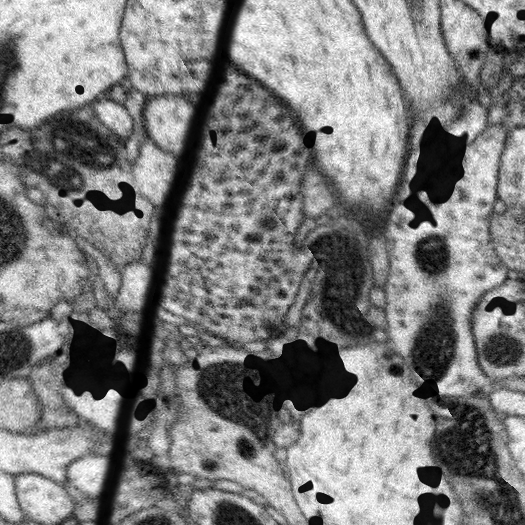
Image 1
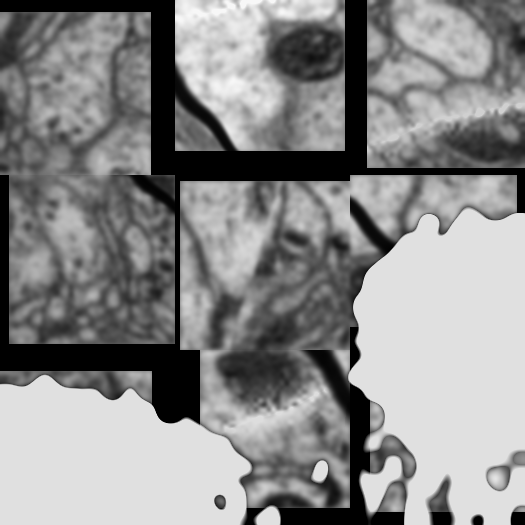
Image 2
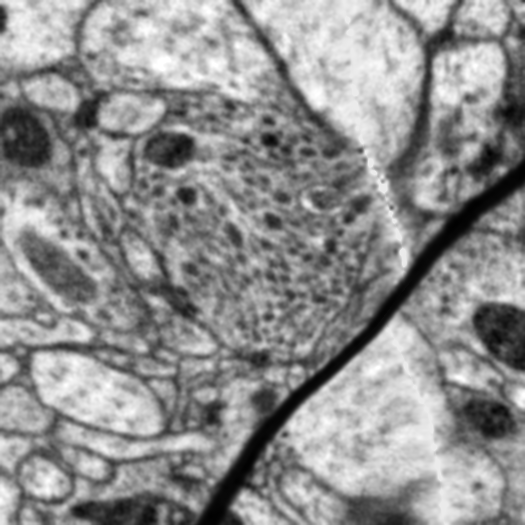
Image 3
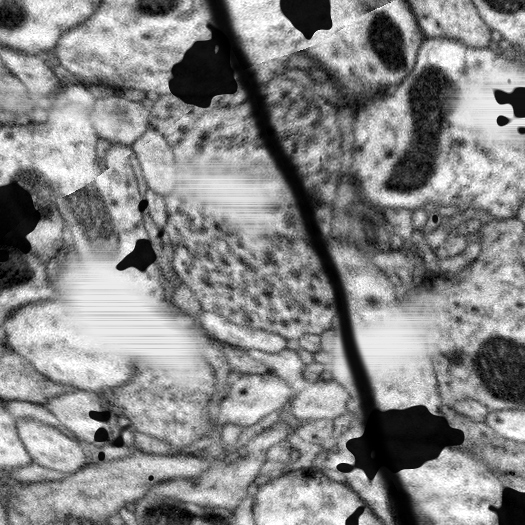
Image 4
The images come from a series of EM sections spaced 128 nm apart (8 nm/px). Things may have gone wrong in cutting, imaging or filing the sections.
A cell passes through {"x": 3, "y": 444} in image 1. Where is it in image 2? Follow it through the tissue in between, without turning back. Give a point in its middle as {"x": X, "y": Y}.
{"x": 400, "y": 69}

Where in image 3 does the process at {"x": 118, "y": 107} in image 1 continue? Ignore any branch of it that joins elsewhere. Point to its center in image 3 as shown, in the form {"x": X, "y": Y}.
{"x": 54, "y": 92}

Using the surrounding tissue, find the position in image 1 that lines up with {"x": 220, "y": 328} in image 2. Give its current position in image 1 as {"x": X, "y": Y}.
{"x": 400, "y": 98}

